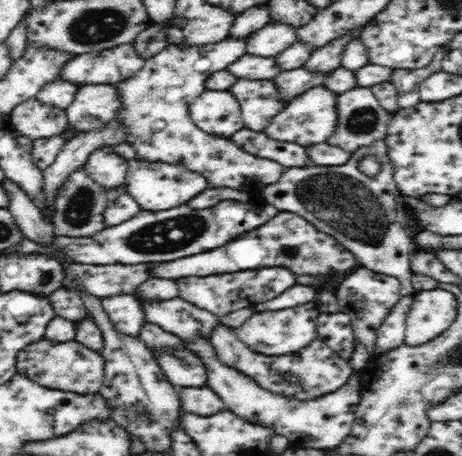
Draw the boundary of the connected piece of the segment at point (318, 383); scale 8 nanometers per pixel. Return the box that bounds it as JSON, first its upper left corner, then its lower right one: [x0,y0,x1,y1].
[210,322,356,400]

